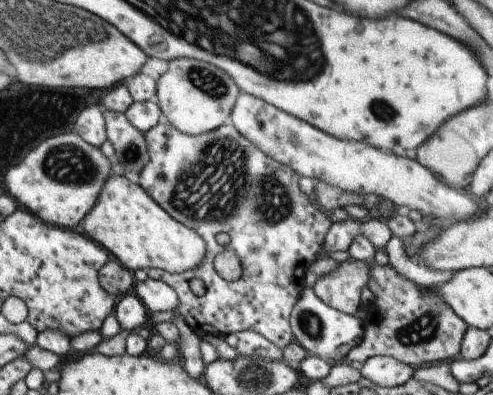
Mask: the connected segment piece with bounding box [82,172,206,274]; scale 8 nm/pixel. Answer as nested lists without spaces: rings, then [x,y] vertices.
[[[112,173],[100,192],[98,202],[83,219],[82,228],[86,235],[102,245],[112,256],[116,256],[122,266],[128,268],[133,274],[136,270],[152,268],[171,273],[186,272],[200,266],[200,262],[206,256],[204,238],[200,238],[194,230],[172,218],[159,204],[156,204],[155,200],[150,198],[150,195],[139,184],[130,182],[124,175]]]

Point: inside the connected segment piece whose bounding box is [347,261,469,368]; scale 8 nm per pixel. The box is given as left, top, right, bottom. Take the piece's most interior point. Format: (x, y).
(411, 322)

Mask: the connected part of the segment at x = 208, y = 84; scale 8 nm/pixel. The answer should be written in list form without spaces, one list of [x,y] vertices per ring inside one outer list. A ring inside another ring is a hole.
[[[176,58],[168,62],[168,70],[157,81],[155,99],[166,122],[170,122],[181,133],[198,135],[216,130],[226,122],[236,96],[238,86],[216,66],[188,58]]]

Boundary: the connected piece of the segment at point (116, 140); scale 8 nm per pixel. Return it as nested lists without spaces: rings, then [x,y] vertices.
[[[103,110],[107,139],[114,146],[119,163],[124,172],[140,172],[148,162],[148,145],[144,133],[140,132],[126,118],[125,113],[116,110]]]

